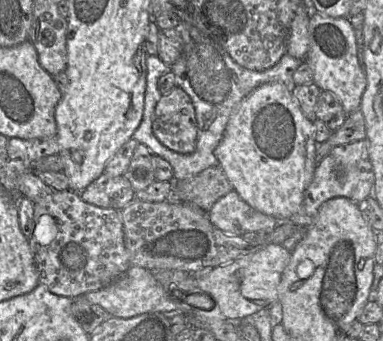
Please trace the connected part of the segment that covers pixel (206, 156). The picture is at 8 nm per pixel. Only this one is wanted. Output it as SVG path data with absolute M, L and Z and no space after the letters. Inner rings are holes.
M180 22L175 30L183 40L183 50L173 65L169 67L158 56L147 55L143 118L133 134L133 139L139 144L146 145L153 155L170 163L173 168L173 181L183 181L209 167L219 165L214 150L223 138L230 116L241 101L257 87L266 83L278 82L293 89L296 86L293 82L293 74L302 60L285 53L273 67L267 70L249 70L238 65L217 41L204 35L197 28ZM169 71L175 75L176 86L186 92L195 109L198 135L196 149L191 154L180 154L168 149L158 141L152 131L155 108L162 96L158 90L158 79Z

